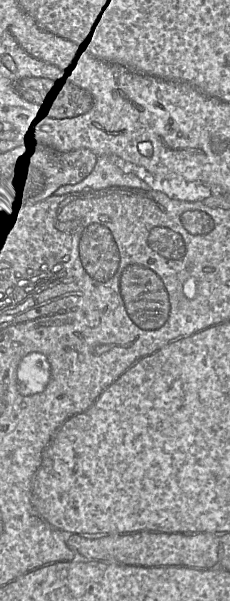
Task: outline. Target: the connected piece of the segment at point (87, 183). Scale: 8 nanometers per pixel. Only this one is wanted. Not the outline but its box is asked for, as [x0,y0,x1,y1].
[57,156,153,195]

